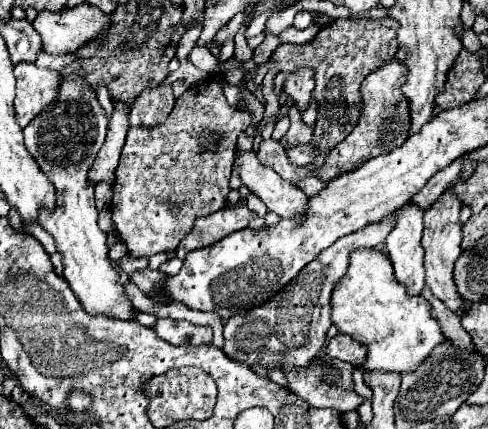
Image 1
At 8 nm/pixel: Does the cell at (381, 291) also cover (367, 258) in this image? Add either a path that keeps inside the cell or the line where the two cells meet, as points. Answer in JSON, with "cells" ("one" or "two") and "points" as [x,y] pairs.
{"cells":"one","points":[[376,275]]}

